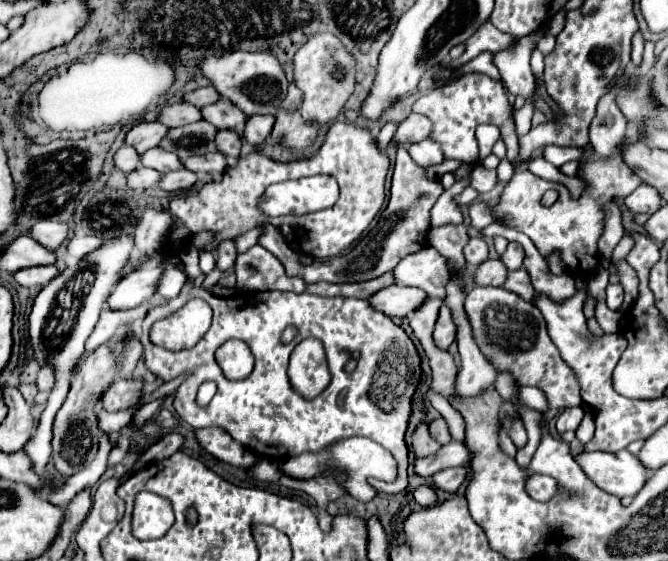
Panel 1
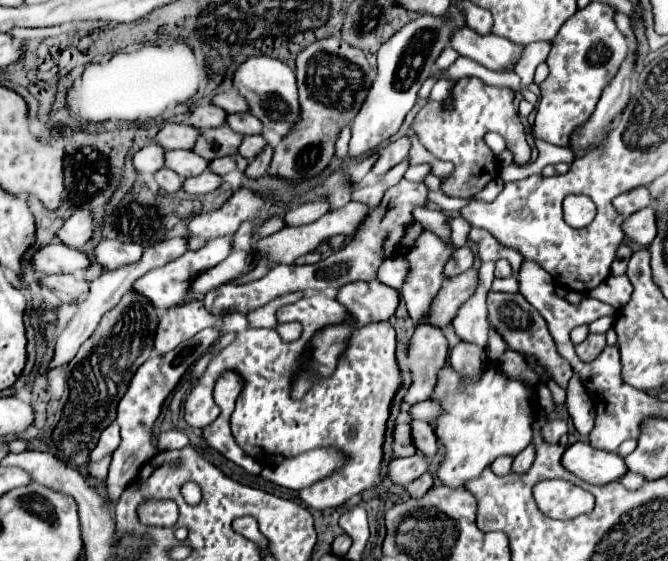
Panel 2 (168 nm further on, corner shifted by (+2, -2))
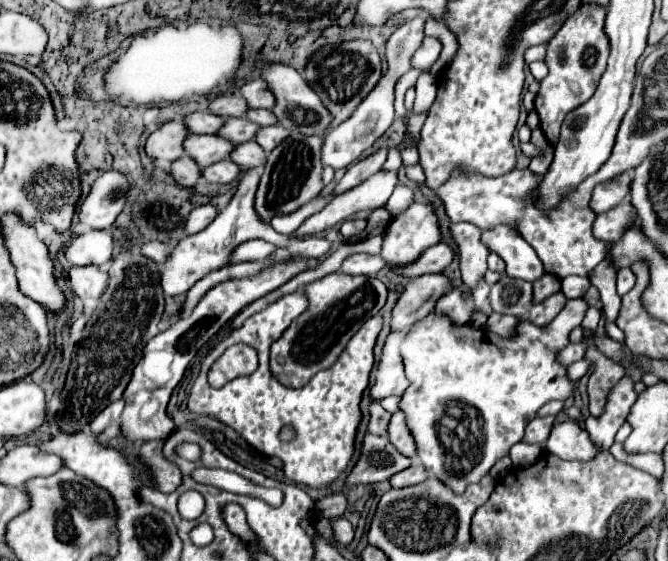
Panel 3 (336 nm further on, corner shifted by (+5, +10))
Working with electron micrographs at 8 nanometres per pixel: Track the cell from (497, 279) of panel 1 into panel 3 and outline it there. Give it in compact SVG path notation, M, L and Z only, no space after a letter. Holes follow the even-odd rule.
M427 274L411 280L407 288L401 292L395 308L393 308L393 330L407 330L415 322L427 316L439 296L445 296L451 290L451 282L445 274Z

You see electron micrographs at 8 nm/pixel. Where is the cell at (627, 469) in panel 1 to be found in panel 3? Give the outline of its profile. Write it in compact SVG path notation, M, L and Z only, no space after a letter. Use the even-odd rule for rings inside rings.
M573 420L557 422L553 426L545 450L563 460L579 460L579 462L593 460L601 452L601 448L587 436L587 430L583 430Z

